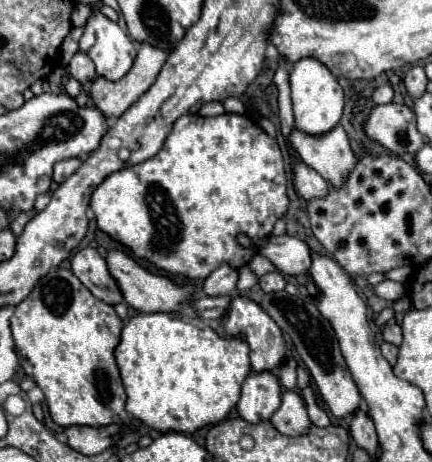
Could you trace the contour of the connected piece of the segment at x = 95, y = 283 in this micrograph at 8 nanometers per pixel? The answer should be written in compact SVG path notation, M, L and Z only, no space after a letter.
M86 246L80 248L72 260L72 272L74 276L102 302L106 304L118 304L122 302L122 294L114 278L110 276L106 268L106 260L98 254L98 250Z

